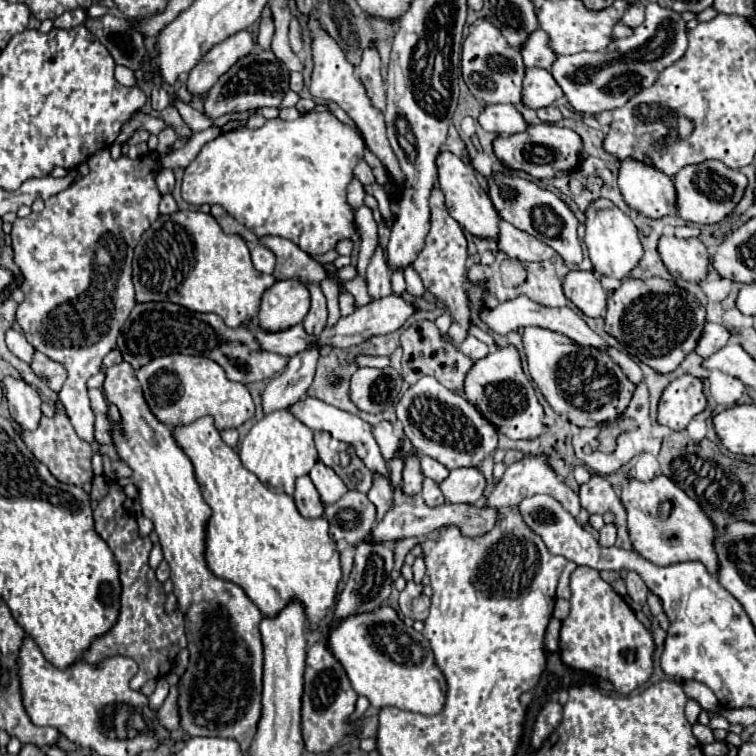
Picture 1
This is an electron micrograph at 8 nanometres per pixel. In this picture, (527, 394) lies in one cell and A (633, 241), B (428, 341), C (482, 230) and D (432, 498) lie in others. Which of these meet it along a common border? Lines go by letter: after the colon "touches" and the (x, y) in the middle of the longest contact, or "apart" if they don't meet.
A: apart
B: touches (465, 376)
C: apart
D: apart

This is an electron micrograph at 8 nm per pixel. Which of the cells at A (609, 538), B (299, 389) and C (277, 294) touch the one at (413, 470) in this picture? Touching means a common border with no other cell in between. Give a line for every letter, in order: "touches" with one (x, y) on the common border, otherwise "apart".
A: apart
B: apart
C: apart

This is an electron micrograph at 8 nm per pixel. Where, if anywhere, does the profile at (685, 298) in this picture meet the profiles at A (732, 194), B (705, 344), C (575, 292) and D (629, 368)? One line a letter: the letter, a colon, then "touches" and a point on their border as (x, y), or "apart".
A: apart
B: touches (699, 337)
C: touches (606, 306)
D: touches (630, 355)

